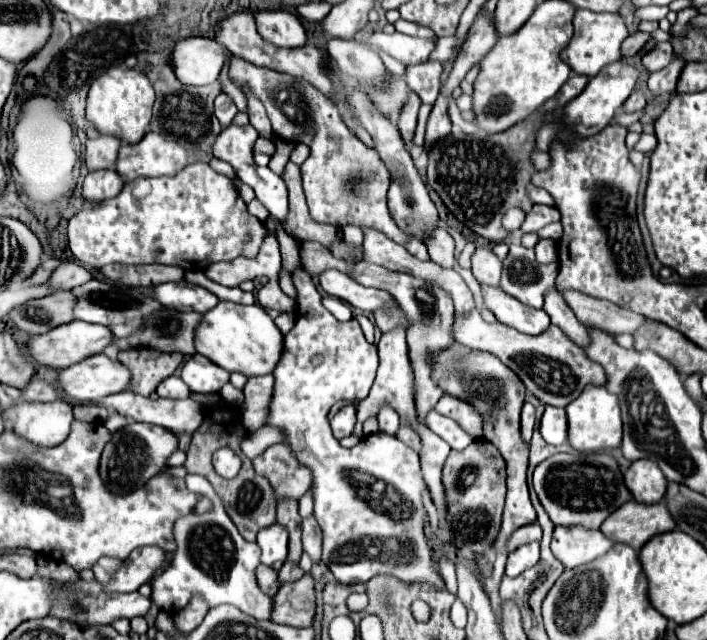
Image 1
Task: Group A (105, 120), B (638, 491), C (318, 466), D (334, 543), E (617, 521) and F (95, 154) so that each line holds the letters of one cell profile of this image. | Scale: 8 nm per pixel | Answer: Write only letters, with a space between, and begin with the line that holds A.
A
B
C D
E
F

